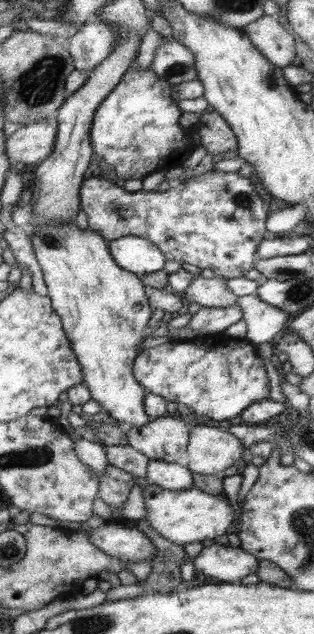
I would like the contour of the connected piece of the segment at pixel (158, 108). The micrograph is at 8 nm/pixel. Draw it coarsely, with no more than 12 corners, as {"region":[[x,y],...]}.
{"region":[[133,65],[95,111],[95,155],[124,181],[198,147],[173,85]]}

